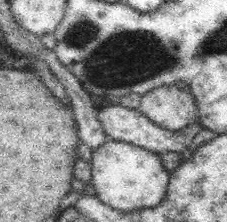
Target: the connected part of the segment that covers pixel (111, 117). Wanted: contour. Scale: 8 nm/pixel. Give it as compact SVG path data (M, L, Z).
M109 105L98 110L98 120L102 124L102 129L106 134L106 137L110 137L111 141L122 141L122 143L130 143L136 147L145 149L146 151L154 152L155 154L161 154L164 152L176 152L182 154L190 144L194 135L198 133L204 127L198 120L196 122L190 122L186 127L183 127L178 131L168 131L166 128L154 124L150 121L142 112L133 110L123 105Z

